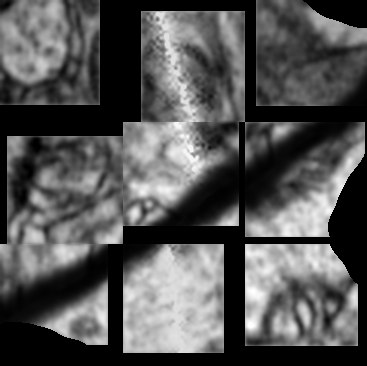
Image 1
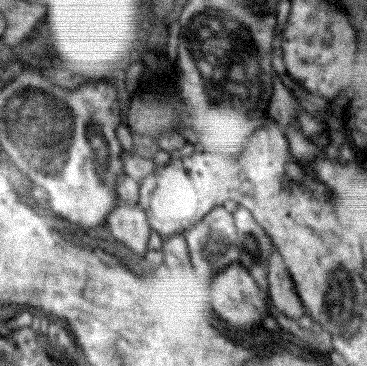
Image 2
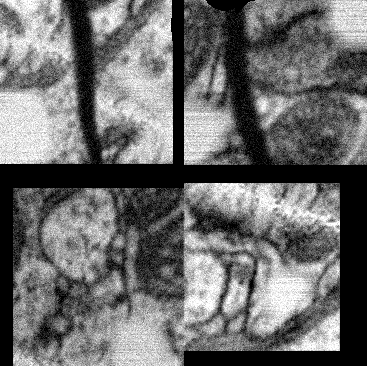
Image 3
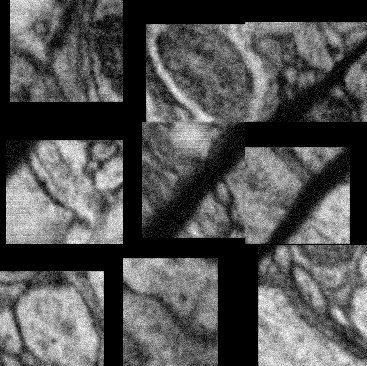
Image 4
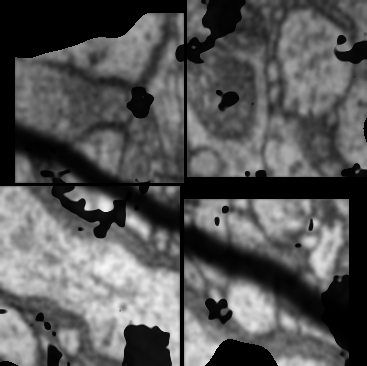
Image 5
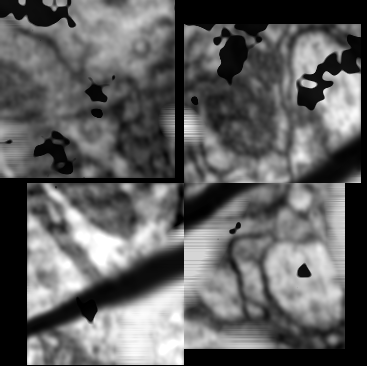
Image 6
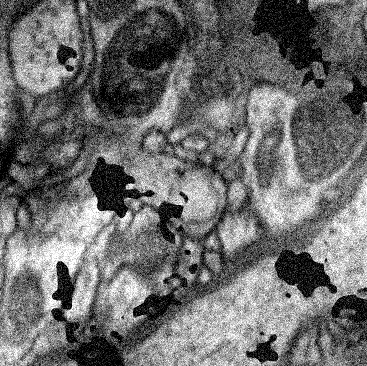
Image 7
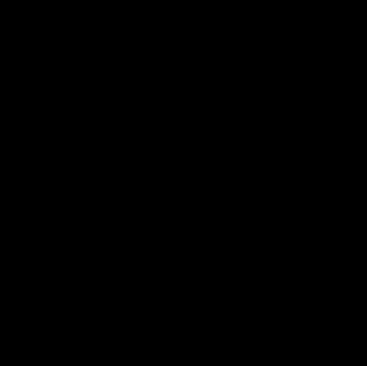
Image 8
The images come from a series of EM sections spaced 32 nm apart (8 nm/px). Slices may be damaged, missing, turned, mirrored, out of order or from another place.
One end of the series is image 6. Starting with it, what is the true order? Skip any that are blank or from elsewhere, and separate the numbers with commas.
6, 4, 3, 5, 1, 7, 2

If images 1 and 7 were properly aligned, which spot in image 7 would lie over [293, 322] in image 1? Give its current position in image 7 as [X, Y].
[315, 353]

